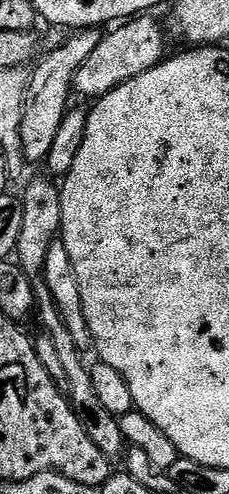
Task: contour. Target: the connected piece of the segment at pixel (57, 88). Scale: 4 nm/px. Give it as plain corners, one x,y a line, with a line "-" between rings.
84,28
75,31
59,48
54,48
42,61
33,65
26,85
26,102
22,110
20,122
20,146
24,150
27,165
41,165
48,158
48,150
52,150
52,142
56,142
56,134
60,130
60,122
64,122
67,112
72,107
72,85
74,75
88,62
92,50
100,46
103,33
96,28

